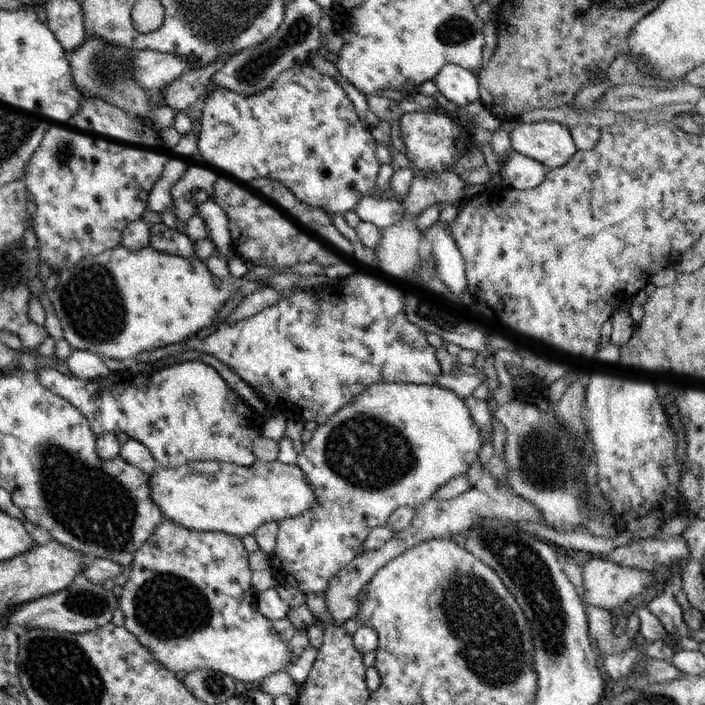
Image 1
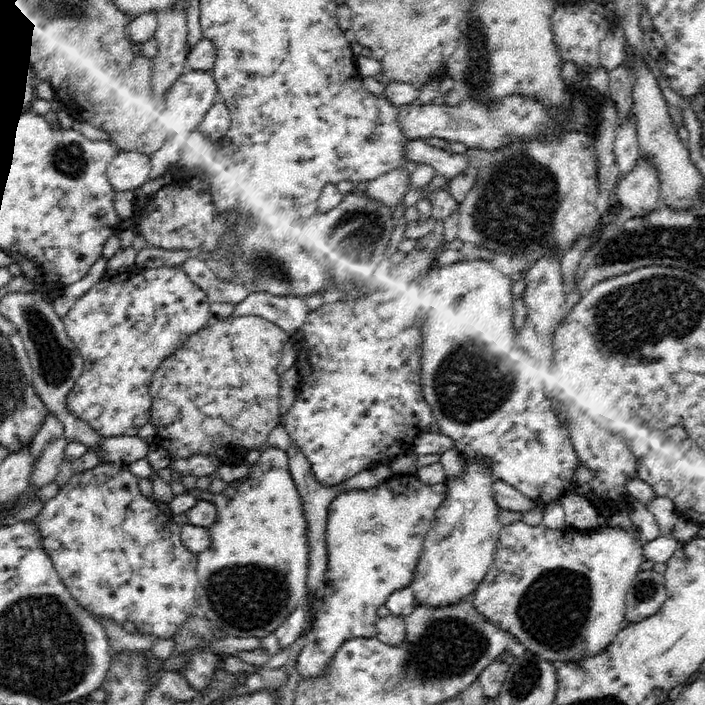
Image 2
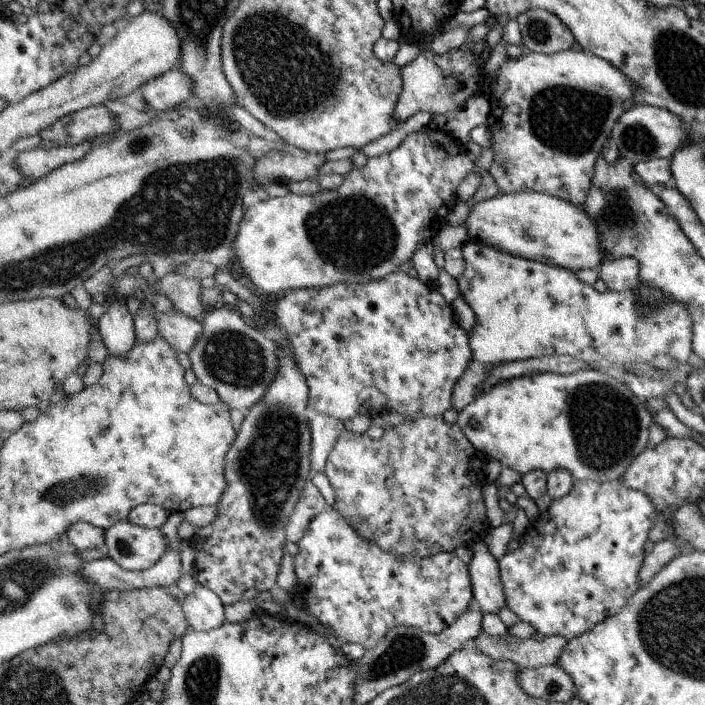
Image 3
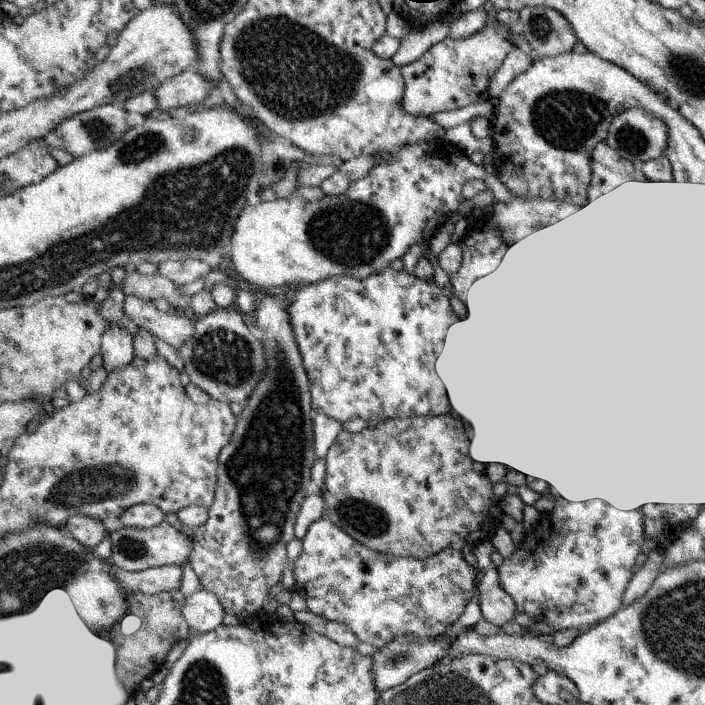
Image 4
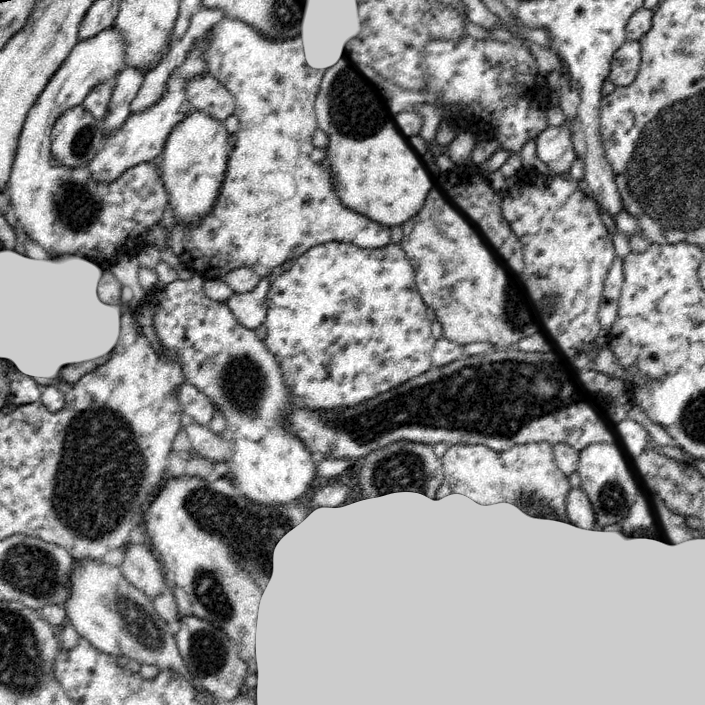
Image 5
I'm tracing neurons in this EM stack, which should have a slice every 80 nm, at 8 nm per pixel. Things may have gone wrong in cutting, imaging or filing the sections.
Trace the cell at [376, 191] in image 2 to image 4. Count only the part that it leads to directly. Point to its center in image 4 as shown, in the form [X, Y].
[175, 328]

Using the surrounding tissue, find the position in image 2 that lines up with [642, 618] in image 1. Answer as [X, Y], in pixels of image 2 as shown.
[687, 150]

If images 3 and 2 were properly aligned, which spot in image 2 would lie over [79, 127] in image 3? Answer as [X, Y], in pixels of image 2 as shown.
[612, 114]

